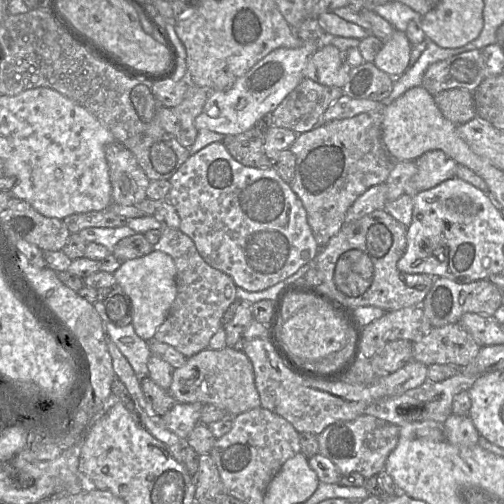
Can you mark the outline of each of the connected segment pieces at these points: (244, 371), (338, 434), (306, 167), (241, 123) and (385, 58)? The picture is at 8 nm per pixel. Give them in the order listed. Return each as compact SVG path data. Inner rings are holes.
M233 347L220 350L207 348L187 358L182 367L174 370L169 392L176 403L200 402L214 405L225 410L230 416L261 406L253 365L244 351Z
M363 414L348 421L337 421L317 435L319 454L330 459L340 473L359 472L366 479L384 470L389 454L397 446L399 426L370 414Z
M382 103L376 110L315 127L298 134L289 147L296 157L295 177L290 186L303 203L319 250L344 225L346 213L354 201L370 187L385 183L395 165L396 160L389 154L382 140L384 108Z
M304 41L299 48L275 49L238 78L229 89L210 91L202 112L194 121L196 129L207 129L223 135L237 135L251 129L263 116L272 114L282 100L305 78L307 62L321 47L321 43Z
M394 28L375 57L374 64L391 77L399 77L410 67L411 48L405 32Z

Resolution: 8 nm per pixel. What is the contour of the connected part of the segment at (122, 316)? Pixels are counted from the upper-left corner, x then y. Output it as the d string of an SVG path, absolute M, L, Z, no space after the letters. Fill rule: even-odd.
M119 286L98 290L97 301L93 304L104 322L116 327L125 327L133 320L133 303L129 295Z

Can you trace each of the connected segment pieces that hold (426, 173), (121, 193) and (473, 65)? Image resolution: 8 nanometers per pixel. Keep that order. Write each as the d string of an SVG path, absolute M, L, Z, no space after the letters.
M431 150L416 160L417 172L405 186L405 193L415 196L422 190L435 187L456 174L458 163L442 150Z
M115 141L105 148L112 187L112 202L122 205L139 205L147 198L150 179L140 167L134 154Z
M482 49L470 50L433 63L426 70L422 84L432 96L454 88L473 91L486 78Z

